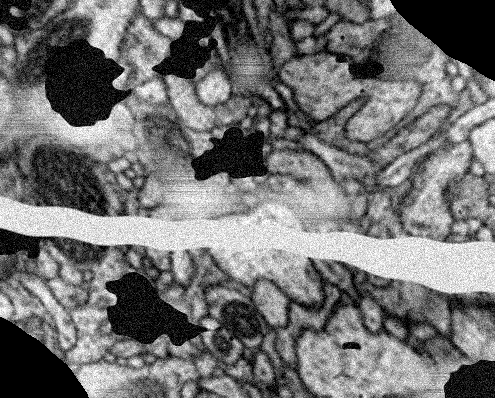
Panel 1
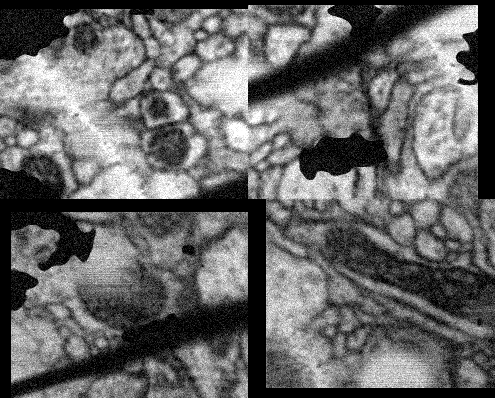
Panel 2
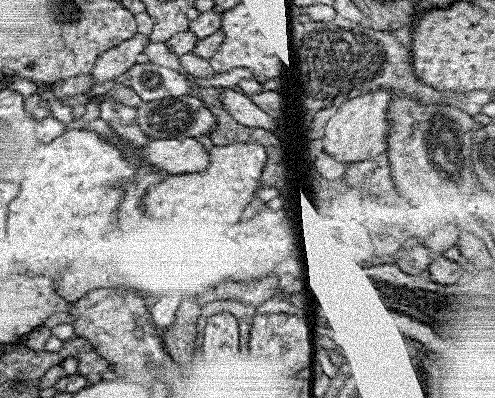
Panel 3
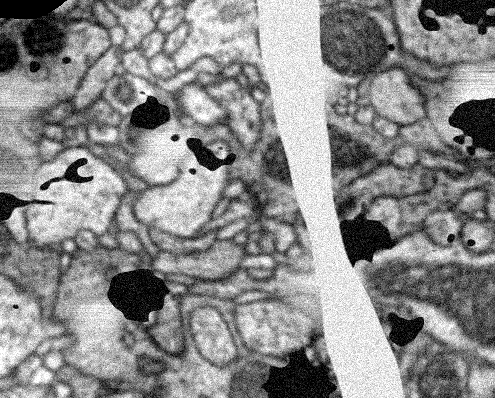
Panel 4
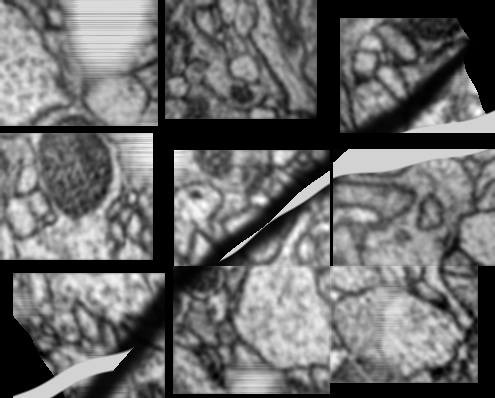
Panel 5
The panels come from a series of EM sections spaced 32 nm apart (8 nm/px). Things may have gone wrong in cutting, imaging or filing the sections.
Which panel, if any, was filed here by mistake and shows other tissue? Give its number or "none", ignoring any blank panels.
none

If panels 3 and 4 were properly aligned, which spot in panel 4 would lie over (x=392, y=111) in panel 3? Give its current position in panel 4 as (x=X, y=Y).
(x=410, y=84)

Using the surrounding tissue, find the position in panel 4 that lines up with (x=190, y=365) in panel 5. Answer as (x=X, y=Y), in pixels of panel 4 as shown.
(x=57, y=92)

